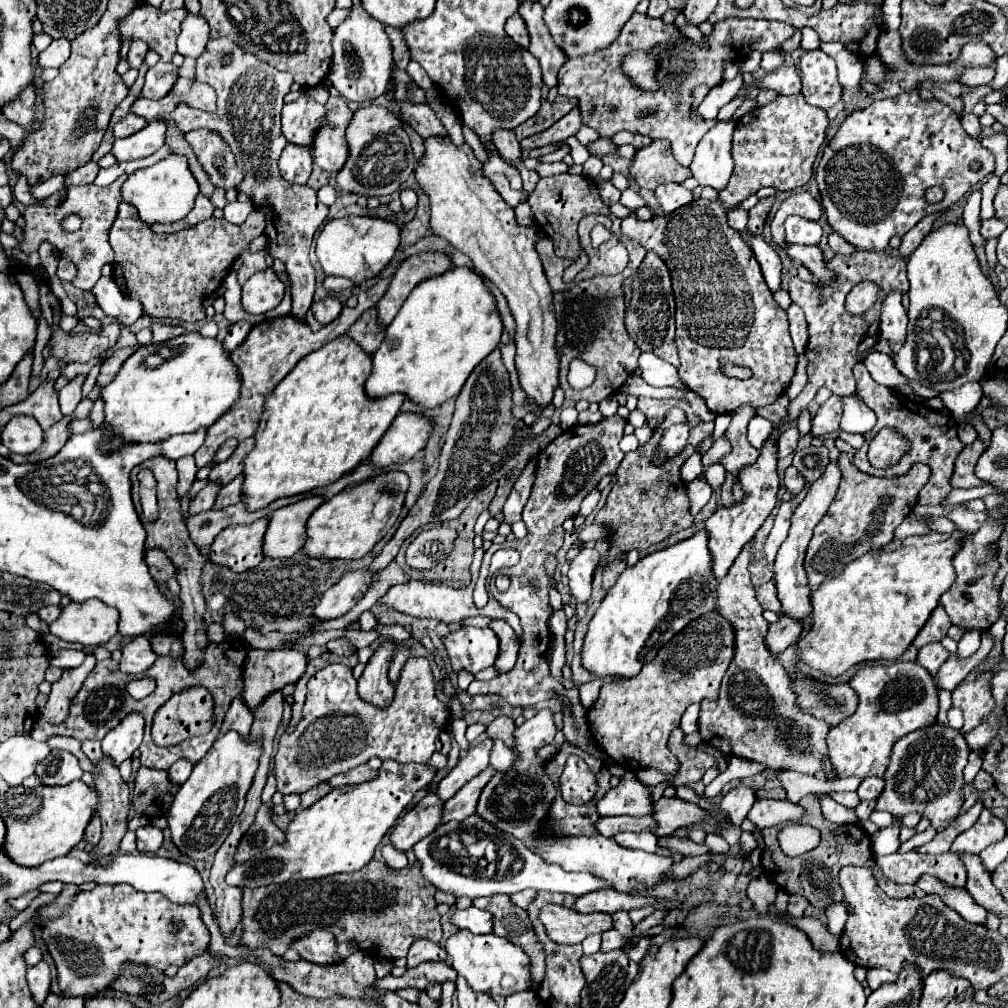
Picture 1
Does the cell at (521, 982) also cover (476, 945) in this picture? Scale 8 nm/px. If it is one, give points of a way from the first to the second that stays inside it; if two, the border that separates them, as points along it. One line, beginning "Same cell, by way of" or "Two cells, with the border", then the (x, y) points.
Same cell, by way of (517, 975)

